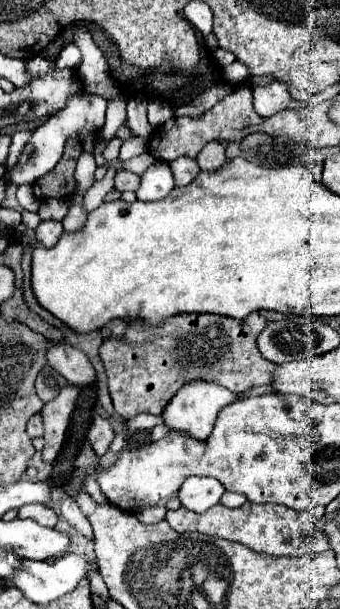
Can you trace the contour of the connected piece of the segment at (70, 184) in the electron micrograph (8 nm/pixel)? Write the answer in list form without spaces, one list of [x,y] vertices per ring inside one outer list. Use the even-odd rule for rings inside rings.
[[[77,145],[65,147],[63,159],[57,163],[57,167],[33,183],[33,193],[37,199],[71,197],[73,195],[73,191],[75,191],[73,153],[77,153],[77,151],[79,151]]]

